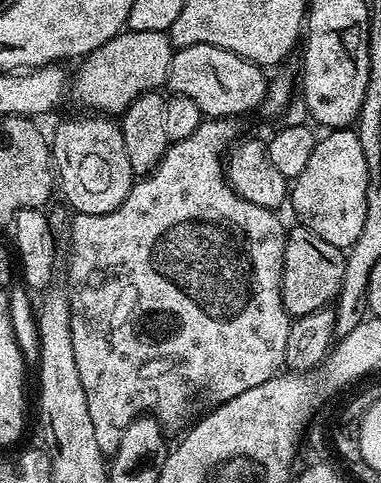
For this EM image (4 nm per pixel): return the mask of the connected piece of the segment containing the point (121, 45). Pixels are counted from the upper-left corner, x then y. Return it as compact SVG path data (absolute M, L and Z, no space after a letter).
M123 29L77 64L78 72L75 75L73 72L68 83L69 98L87 107L90 110L87 112L101 113L106 117L121 116L136 97L166 87L175 50L167 32Z

